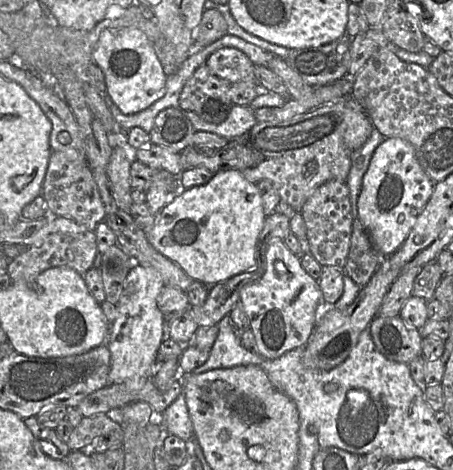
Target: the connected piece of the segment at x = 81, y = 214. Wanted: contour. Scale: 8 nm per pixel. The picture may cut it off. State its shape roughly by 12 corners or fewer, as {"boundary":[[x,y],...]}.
{"boundary":[[85,149],[52,150],[48,212],[93,232],[105,207]]}

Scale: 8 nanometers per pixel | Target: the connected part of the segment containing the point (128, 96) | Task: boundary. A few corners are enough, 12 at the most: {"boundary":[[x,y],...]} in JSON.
{"boundary":[[106,27],[92,58],[123,114],[165,93],[155,48],[137,28]]}

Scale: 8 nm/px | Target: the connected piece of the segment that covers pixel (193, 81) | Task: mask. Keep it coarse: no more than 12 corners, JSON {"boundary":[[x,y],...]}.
{"boundary":[[199,66],[179,108],[220,124],[233,104],[231,83]]}

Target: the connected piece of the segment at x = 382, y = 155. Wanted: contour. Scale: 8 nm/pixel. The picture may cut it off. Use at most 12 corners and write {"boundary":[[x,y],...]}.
{"boundary":[[385,138],[358,218],[382,258],[402,246],[434,184],[407,141]]}

